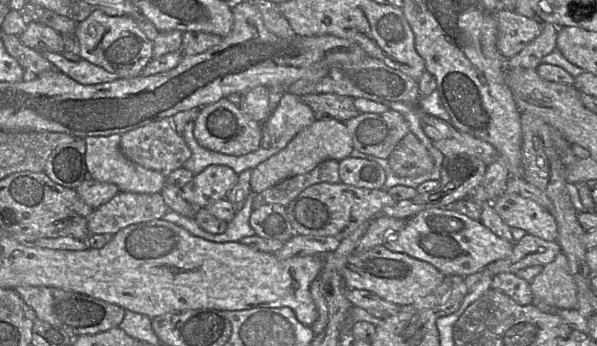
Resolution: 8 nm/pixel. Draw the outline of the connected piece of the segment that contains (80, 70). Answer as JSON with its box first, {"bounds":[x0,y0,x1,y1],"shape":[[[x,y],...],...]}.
{"bounds":[41,51,119,85],"shape":[[[45,51],[41,54],[59,71],[83,85],[94,85],[119,79],[117,74],[110,73],[85,59],[74,62],[65,58],[62,53]]]}

